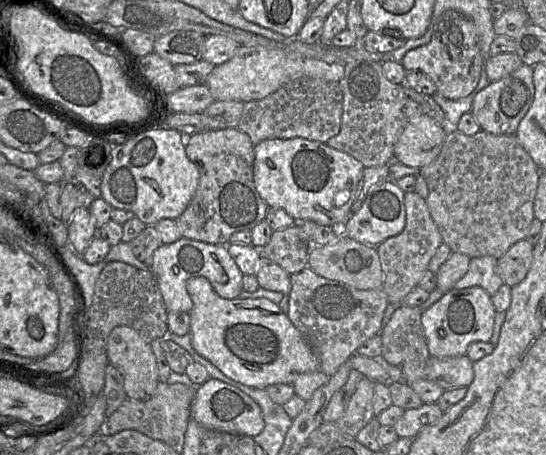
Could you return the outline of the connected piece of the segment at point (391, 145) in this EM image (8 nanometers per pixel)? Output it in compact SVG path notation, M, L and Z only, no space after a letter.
M354 60L344 65L343 78L338 82L343 94L340 131L326 142L329 147L349 154L367 168L388 165L389 159L394 156L398 137L409 121L403 113L403 106L408 98L404 83L390 82L383 73L382 63L372 60Z

